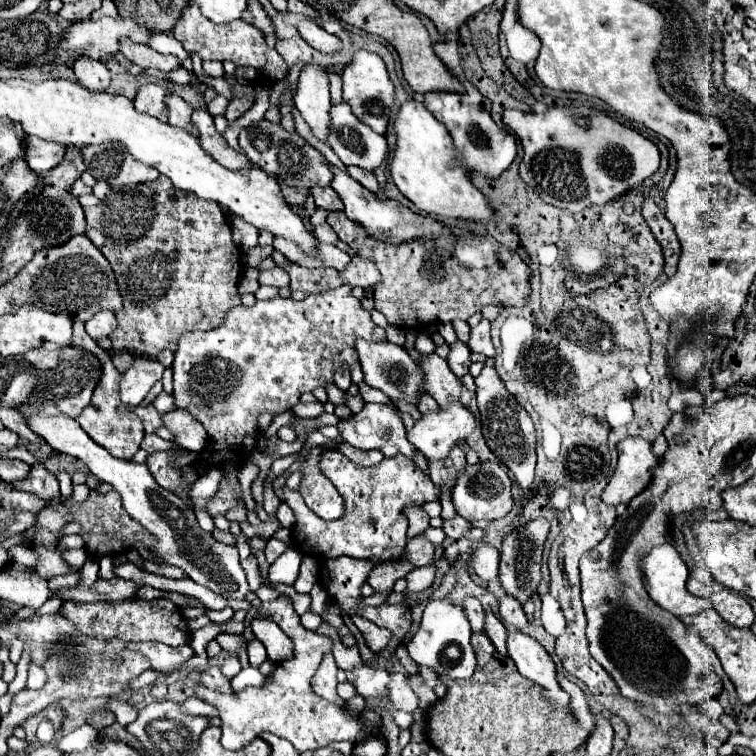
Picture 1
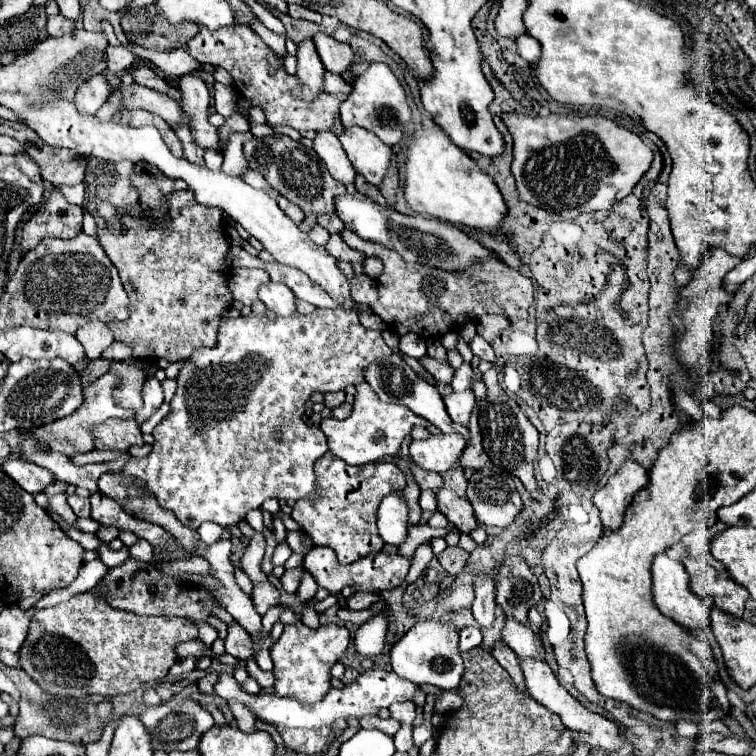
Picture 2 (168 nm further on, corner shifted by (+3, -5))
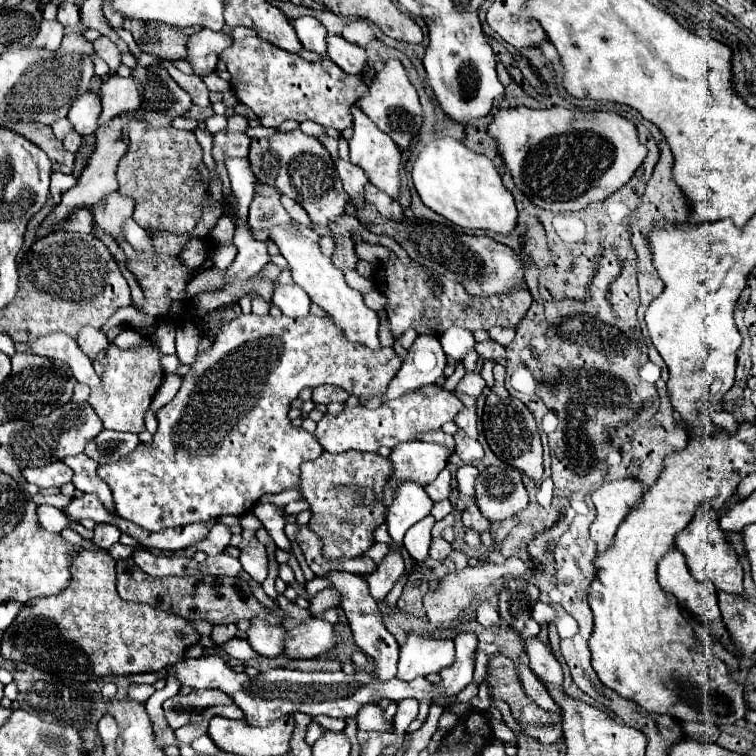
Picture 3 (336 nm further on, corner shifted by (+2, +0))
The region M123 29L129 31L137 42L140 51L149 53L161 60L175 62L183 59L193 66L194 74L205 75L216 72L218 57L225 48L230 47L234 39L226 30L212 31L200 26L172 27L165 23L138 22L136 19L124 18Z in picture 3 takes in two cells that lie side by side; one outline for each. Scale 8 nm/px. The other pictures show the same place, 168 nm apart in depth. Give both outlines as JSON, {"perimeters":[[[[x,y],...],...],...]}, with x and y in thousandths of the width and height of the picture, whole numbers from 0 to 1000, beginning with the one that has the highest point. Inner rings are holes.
{"perimeters":[[[[164,24],[161,34],[173,44],[185,67],[226,82],[249,79],[250,50],[265,41],[265,34],[228,36],[218,30],[183,29],[171,24]]],[[[265,37],[262,44],[253,46],[247,58],[247,81],[255,87],[257,98],[271,99],[272,97],[286,95],[284,89],[287,87],[291,70],[294,70],[298,63],[304,62],[307,56],[310,56],[310,52],[306,50],[298,38],[292,41],[280,41],[275,37]]]]}

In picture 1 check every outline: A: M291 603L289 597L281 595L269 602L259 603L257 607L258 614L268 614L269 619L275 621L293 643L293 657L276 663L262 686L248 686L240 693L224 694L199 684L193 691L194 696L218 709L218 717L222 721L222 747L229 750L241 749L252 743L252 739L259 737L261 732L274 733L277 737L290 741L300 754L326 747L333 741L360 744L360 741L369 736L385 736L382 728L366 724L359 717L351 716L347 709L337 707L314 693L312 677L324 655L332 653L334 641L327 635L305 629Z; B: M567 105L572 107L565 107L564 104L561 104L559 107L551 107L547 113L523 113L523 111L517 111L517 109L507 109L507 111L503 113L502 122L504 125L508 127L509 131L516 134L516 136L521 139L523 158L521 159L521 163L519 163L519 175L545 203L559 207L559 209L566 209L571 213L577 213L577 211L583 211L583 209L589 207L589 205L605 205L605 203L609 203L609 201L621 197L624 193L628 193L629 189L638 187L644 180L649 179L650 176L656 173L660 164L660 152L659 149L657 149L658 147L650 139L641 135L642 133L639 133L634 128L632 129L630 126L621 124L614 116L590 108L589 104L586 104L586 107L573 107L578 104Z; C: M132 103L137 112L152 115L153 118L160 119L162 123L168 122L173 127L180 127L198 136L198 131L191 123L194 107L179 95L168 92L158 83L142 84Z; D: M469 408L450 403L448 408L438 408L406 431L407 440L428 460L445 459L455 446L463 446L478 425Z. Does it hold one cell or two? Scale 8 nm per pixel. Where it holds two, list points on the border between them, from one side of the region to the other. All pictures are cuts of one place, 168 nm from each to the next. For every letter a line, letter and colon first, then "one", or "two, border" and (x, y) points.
A: one
B: one
C: two, border (168, 92), (164, 96), (168, 121)
D: one

